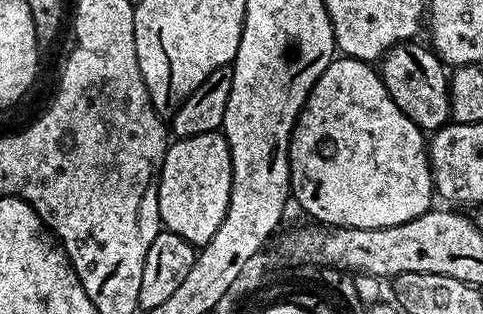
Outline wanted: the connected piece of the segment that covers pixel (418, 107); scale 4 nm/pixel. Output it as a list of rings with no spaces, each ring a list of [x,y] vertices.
[[[419,41],[400,42],[399,45],[393,46],[390,53],[383,59],[382,77],[384,79],[384,87],[386,92],[390,92],[390,96],[394,100],[394,104],[398,104],[398,108],[415,122],[416,126],[425,132],[435,132],[444,125],[447,125],[451,119],[451,110],[449,108],[449,84],[448,70],[445,63],[437,57],[435,51],[427,45],[418,44]]]

